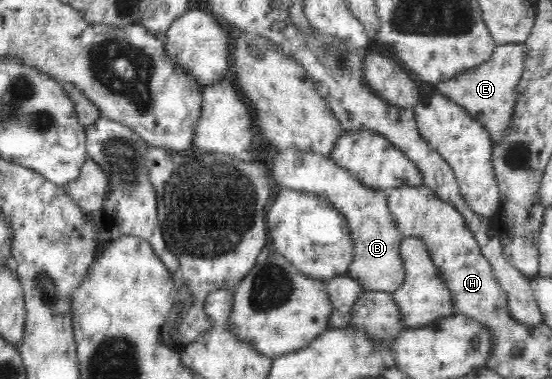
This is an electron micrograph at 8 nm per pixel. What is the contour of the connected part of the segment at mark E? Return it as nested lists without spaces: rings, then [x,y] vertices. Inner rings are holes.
[[[525,43],[497,45],[492,56],[484,64],[456,74],[456,77],[446,82],[436,83],[436,88],[438,93],[458,103],[464,111],[474,117],[474,120],[481,122],[490,133],[493,144],[496,144],[506,136],[506,130],[512,122],[512,114],[518,98],[517,86],[525,70],[525,58]]]

